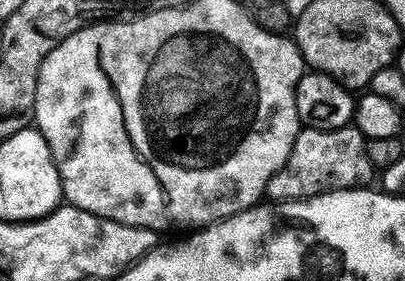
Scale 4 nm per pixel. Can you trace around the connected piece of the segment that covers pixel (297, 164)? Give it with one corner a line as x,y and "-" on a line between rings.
352,124
344,125
338,129
311,129
302,128
300,135
291,147
291,155
287,163
275,175
271,175
267,193
274,202
285,203
290,199
308,199
317,193
328,193
331,189
360,189
368,186
375,170
371,159
367,155
365,146
367,138
363,136

